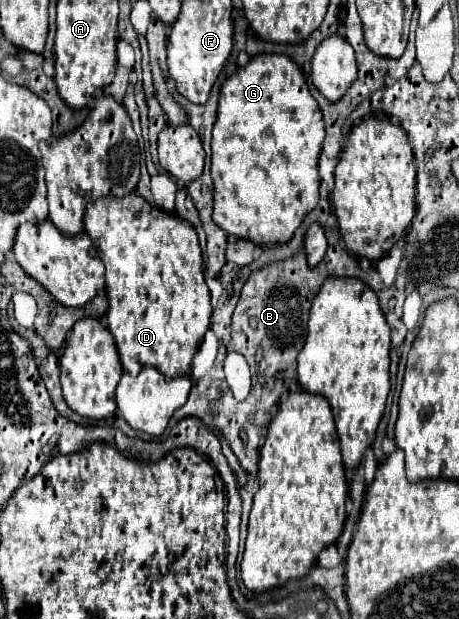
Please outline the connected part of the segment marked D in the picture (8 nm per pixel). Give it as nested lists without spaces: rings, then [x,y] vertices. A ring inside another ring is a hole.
[[[130,193],[124,199],[96,199],[96,203],[86,209],[84,225],[106,265],[106,295],[110,301],[106,323],[114,335],[124,371],[138,375],[142,367],[150,365],[166,379],[190,375],[192,357],[196,355],[204,333],[210,329],[212,315],[210,291],[204,281],[202,251],[194,227],[188,221],[174,217],[174,213],[164,213],[162,209],[148,205],[148,201],[136,193]]]

